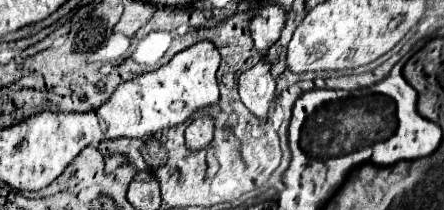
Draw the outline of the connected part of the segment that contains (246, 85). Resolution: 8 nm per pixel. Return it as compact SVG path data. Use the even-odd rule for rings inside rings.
M264 60L258 62L254 68L240 74L238 86L240 98L248 110L252 110L252 114L258 118L266 118L270 102L276 96L276 82L270 74L270 66Z

